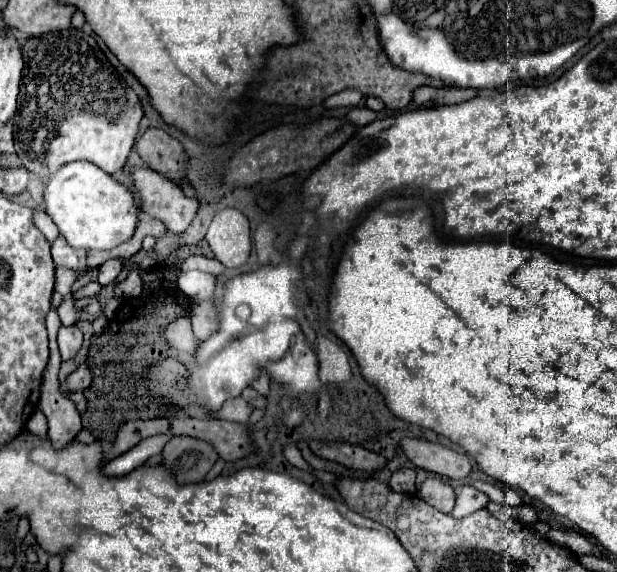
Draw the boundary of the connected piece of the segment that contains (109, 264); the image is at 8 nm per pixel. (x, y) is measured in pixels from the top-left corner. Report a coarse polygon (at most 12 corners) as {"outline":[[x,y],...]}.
{"outline":[[118,259],[106,261],[98,269],[98,283],[106,287],[122,271]]}

